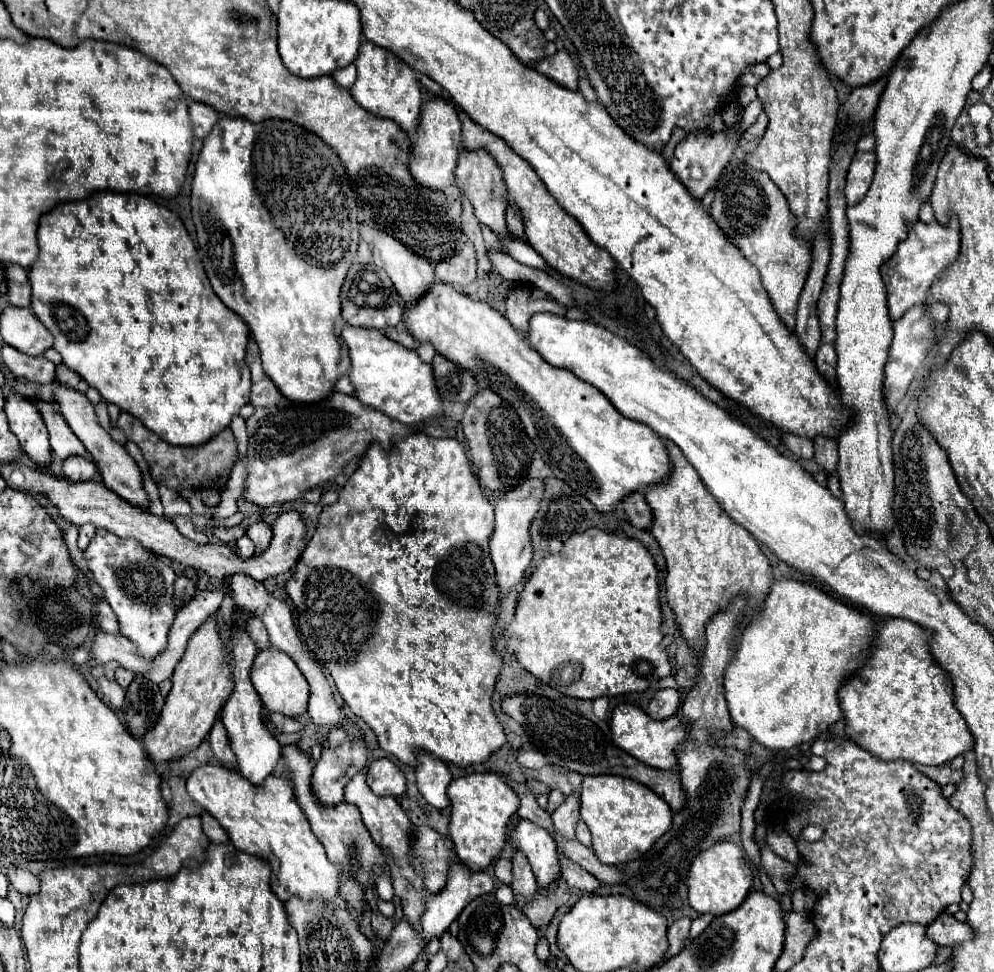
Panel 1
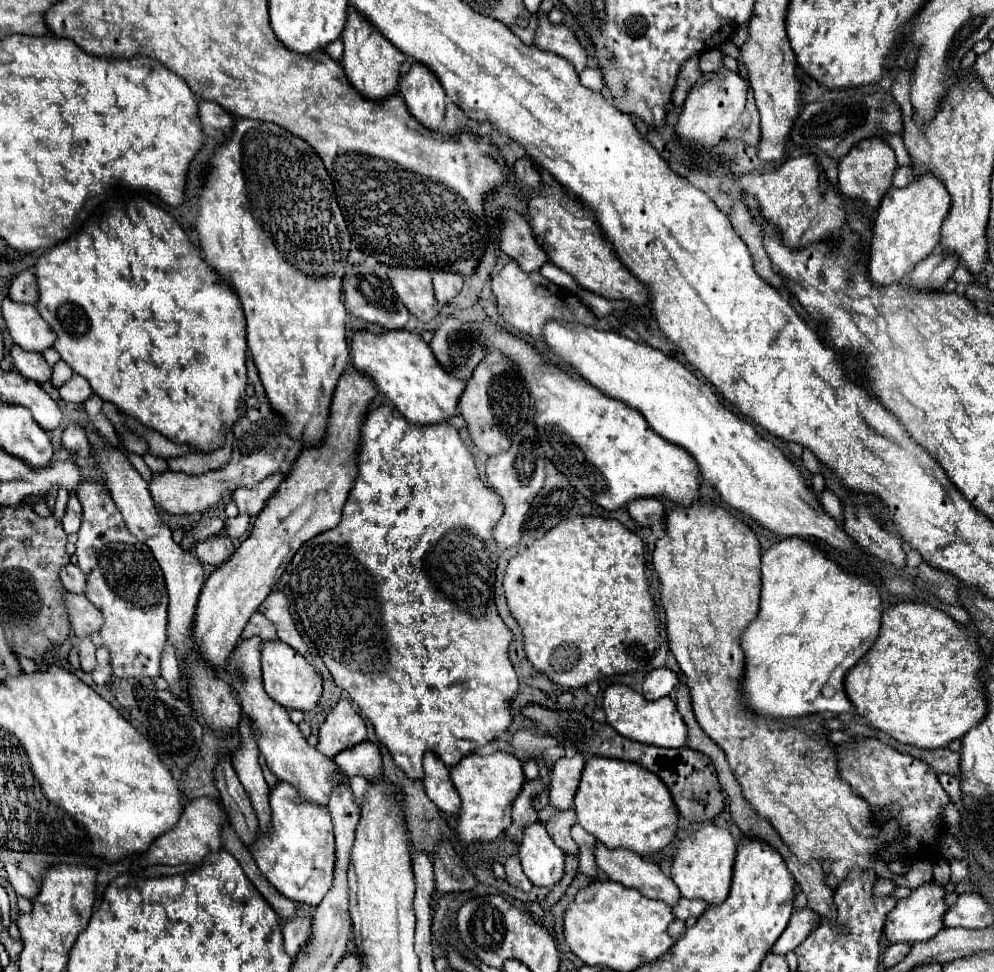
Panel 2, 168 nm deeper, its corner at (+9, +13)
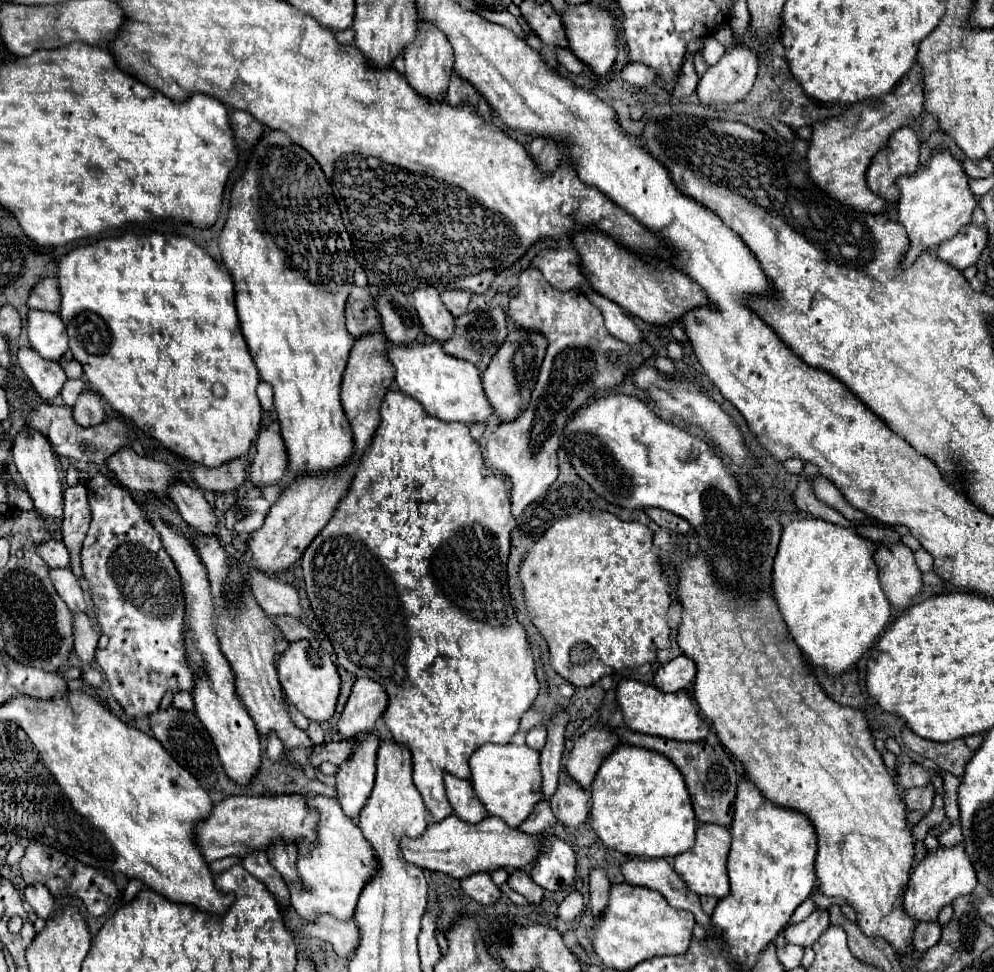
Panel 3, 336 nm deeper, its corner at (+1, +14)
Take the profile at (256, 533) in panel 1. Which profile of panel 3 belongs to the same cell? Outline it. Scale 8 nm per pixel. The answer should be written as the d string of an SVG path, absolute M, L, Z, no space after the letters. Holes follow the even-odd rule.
M272 416L274 424L262 430L262 436L256 440L256 456L250 462L250 482L258 488L276 486L288 468L288 452L280 436L278 420Z

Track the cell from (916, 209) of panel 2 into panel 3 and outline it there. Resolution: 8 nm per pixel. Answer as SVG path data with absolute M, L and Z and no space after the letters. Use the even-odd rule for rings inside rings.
M948 150L934 154L914 174L898 178L896 186L900 190L900 200L896 206L896 216L898 216L896 220L906 228L908 238L910 238L910 246L902 258L902 268L910 268L922 252L932 250L938 244L950 240L956 232L960 232L962 226L970 224L976 198L968 188L968 178L960 162L954 160Z

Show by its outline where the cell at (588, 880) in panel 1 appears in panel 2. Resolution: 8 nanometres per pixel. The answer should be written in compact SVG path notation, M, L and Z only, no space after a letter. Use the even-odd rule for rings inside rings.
M568 809L568 811L554 811L554 815L550 817L550 823L546 823L546 829L550 833L550 837L554 839L554 843L564 851L564 853L578 853L578 845L576 841L570 837L570 827L576 823L576 811Z

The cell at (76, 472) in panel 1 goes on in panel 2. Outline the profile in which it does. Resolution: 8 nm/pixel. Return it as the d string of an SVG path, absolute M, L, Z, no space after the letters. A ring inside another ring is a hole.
M78 421L70 423L70 425L64 429L62 443L64 443L64 449L68 449L68 451L72 451L72 453L78 453L80 457L88 457L88 455L90 455L88 437L86 437L86 433L84 433L84 427L82 427Z

